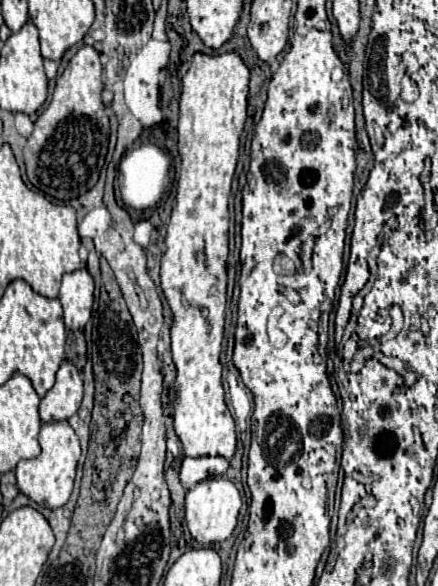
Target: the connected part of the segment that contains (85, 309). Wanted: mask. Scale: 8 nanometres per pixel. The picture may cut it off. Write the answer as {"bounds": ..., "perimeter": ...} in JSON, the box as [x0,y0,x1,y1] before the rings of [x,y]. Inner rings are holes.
{"bounds":[60,267,94,329],"perimeter":[[[80,267],[62,277],[60,303],[68,329],[84,329],[90,319],[94,301],[94,279],[86,267]]]}

